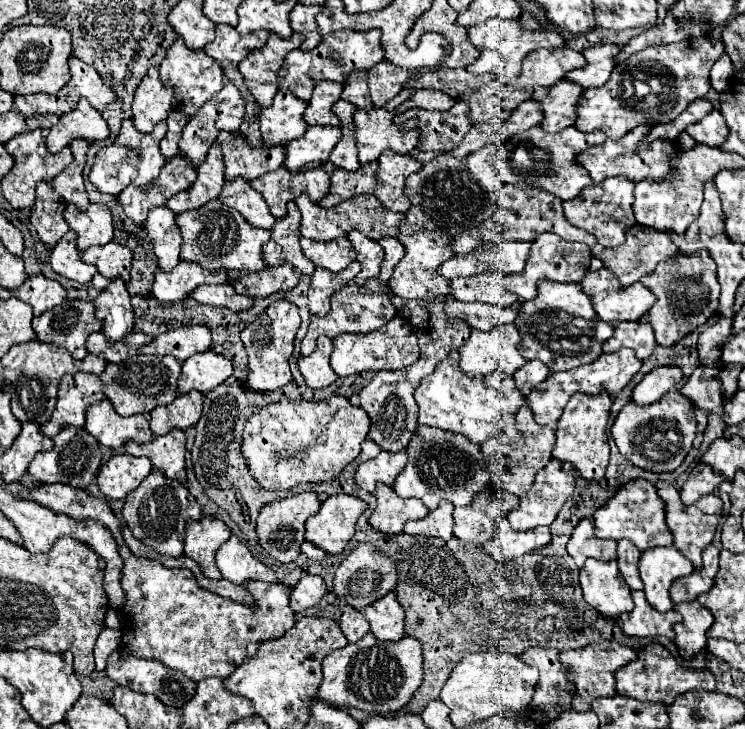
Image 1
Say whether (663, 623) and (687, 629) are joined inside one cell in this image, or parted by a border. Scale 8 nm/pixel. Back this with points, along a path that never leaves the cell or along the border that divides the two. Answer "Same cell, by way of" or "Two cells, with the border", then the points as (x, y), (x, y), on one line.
Two cells, with the border (673, 640), (675, 638), (674, 624), (681, 622), (681, 614), (679, 612), (676, 612), (676, 610), (674, 609)

